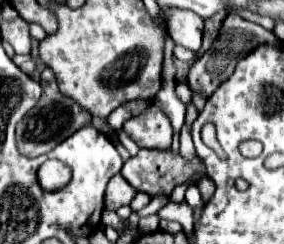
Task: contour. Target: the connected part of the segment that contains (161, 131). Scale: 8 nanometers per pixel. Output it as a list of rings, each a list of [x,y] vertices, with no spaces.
[[[150,104],[142,114],[126,120],[122,128],[140,148],[164,150],[172,144],[172,124],[156,104]]]

